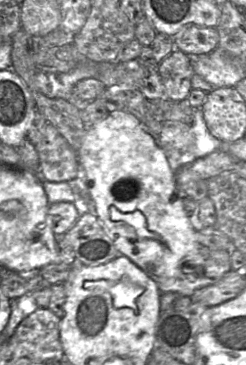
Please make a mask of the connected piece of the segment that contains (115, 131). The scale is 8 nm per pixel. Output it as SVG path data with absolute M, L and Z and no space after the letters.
M115 111L111 112L106 118L87 127L77 154L81 173L88 186L89 198L95 205L96 216L103 223L104 228L113 245L119 252L119 255L129 258L150 276L165 277L167 279L178 280L183 277L184 272L192 272L192 269L200 268L200 279L193 283L194 288L189 293L180 293L180 296L190 297L197 289L212 285L218 281L217 279L206 276L205 272L201 269L204 267L204 258L200 253L202 245L197 240L197 224L193 219L190 219L187 216L183 207L183 197L185 196L179 192L176 184L175 171L180 168L181 164L173 164L166 153L158 146L155 138L143 129L142 123L139 122L135 116L124 111Z

